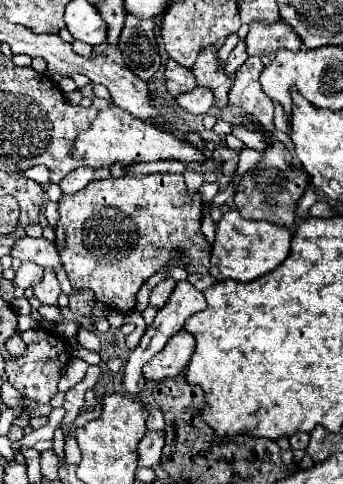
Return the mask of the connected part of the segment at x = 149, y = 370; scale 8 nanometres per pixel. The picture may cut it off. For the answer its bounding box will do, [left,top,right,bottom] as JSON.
[142,330,194,382]

